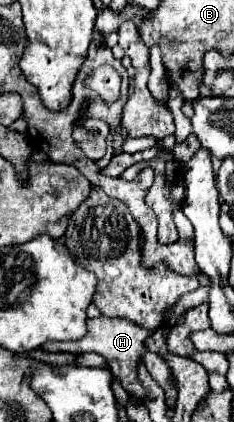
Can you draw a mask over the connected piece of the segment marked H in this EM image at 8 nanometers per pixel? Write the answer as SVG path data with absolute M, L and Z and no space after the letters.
M101 315L101 317L95 317L95 319L89 319L89 321L87 321L87 335L85 335L81 341L45 343L43 349L53 351L53 353L67 351L67 353L75 353L75 355L77 355L77 353L83 353L83 351L95 351L95 353L107 357L109 369L111 369L113 375L119 379L121 387L123 387L129 395L133 395L133 397L137 397L137 399L143 401L145 395L147 395L147 391L145 391L145 387L141 385L141 379L139 379L137 371L139 371L139 361L141 361L143 351L145 351L145 341L147 341L147 337L151 337L151 335L153 335L153 331L143 329L143 327L139 327L139 325L133 323L133 321L117 319L117 317L113 319L113 317Z

